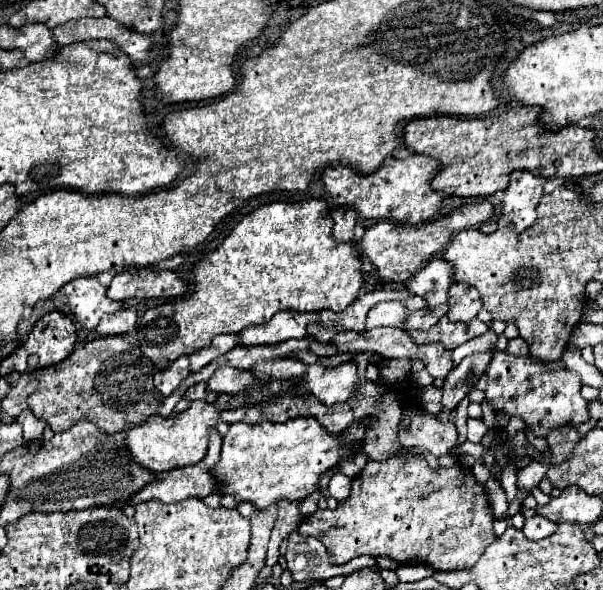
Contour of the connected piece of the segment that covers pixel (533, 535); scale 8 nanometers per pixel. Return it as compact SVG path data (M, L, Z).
M530 517L524 521L524 527L522 527L524 535L528 539L544 539L548 535L552 535L556 531L556 525L544 517Z

